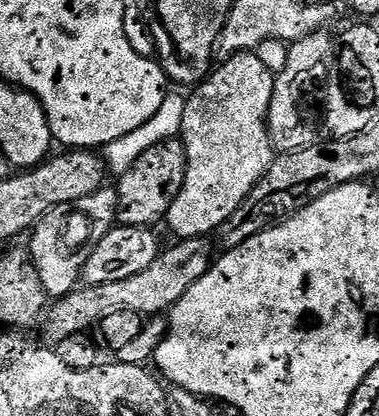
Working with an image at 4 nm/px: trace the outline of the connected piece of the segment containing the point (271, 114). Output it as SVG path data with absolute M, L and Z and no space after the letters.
M322 31L312 33L303 39L292 42L289 45L287 55L287 67L274 78L271 107L268 109L268 131L274 148L278 152L293 152L299 149L306 149L316 145L320 141L320 134L309 125L301 123L301 113L295 108L299 101L299 93L295 89L299 81L321 69L325 64L332 62L335 57L335 41L328 37L328 32Z

